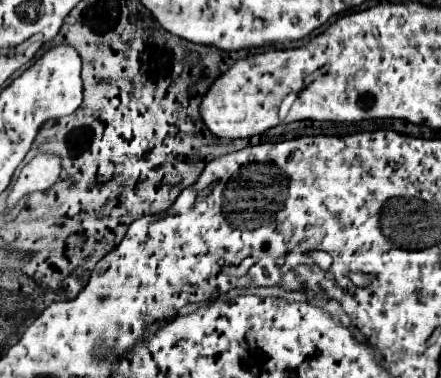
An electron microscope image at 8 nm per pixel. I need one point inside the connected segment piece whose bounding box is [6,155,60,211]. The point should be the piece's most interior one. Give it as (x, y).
(42, 172)

